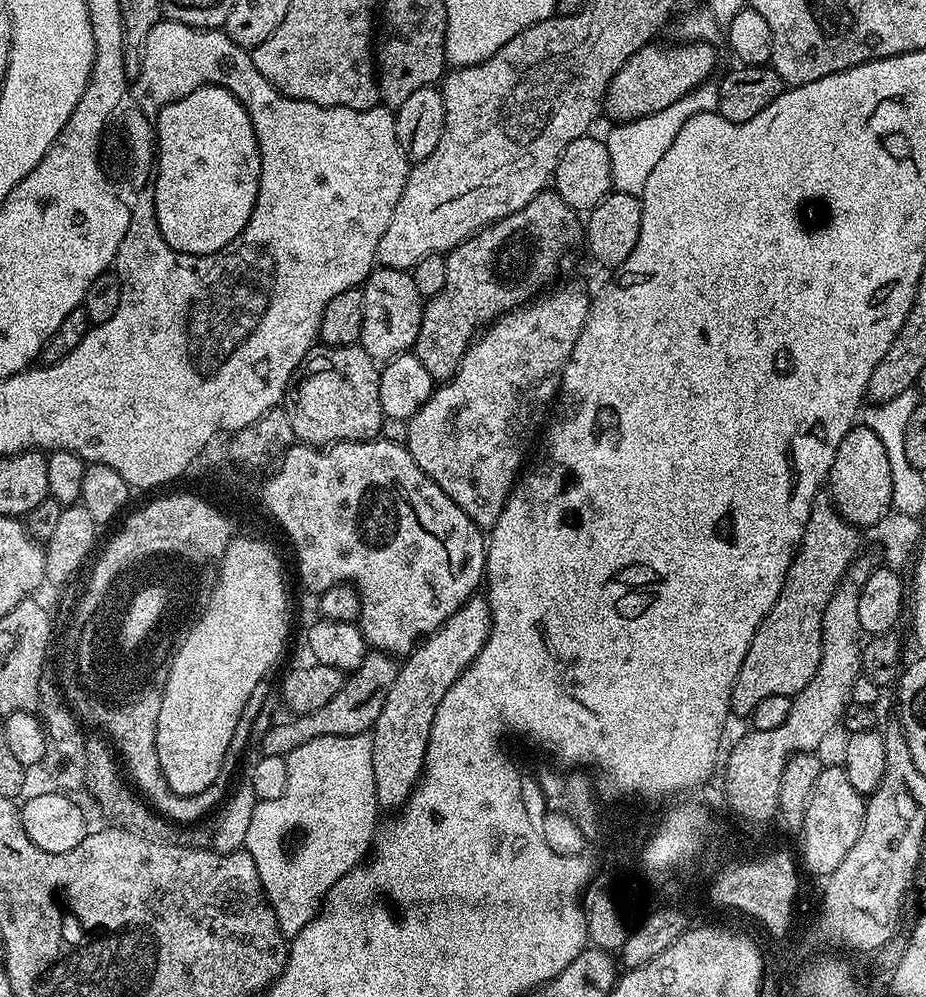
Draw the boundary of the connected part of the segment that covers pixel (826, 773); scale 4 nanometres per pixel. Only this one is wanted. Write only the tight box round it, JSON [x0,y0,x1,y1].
[802,767,865,878]

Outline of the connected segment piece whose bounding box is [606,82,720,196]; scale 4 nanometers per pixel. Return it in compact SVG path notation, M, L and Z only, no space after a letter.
M705 82L678 102L674 102L674 106L666 106L666 110L658 114L612 126L616 128L609 130L606 143L610 154L613 189L617 192L640 196L644 191L646 178L650 178L650 170L654 170L654 166L658 166L658 162L662 159L662 154L670 150L670 142L678 138L678 130L682 130L682 126L687 120L694 118L694 114L717 111L719 103L720 93L717 85Z

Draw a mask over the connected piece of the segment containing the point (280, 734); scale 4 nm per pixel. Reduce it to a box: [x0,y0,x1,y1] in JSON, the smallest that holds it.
[259,651,397,758]

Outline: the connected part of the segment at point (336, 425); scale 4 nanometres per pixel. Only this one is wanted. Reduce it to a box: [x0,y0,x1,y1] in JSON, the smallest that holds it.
[282,346,385,446]

